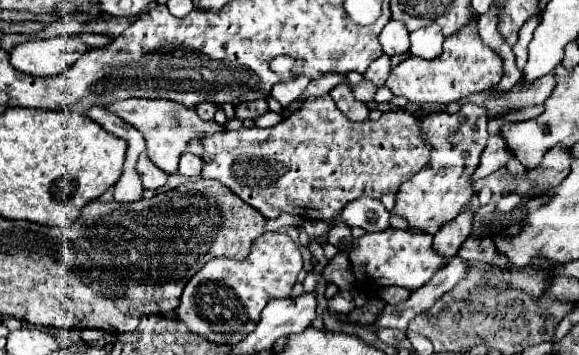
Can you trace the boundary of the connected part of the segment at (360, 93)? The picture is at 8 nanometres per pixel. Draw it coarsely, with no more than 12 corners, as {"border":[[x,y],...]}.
{"border":[[368,80],[348,84],[354,98],[360,102],[372,100],[376,94],[376,86]]}

